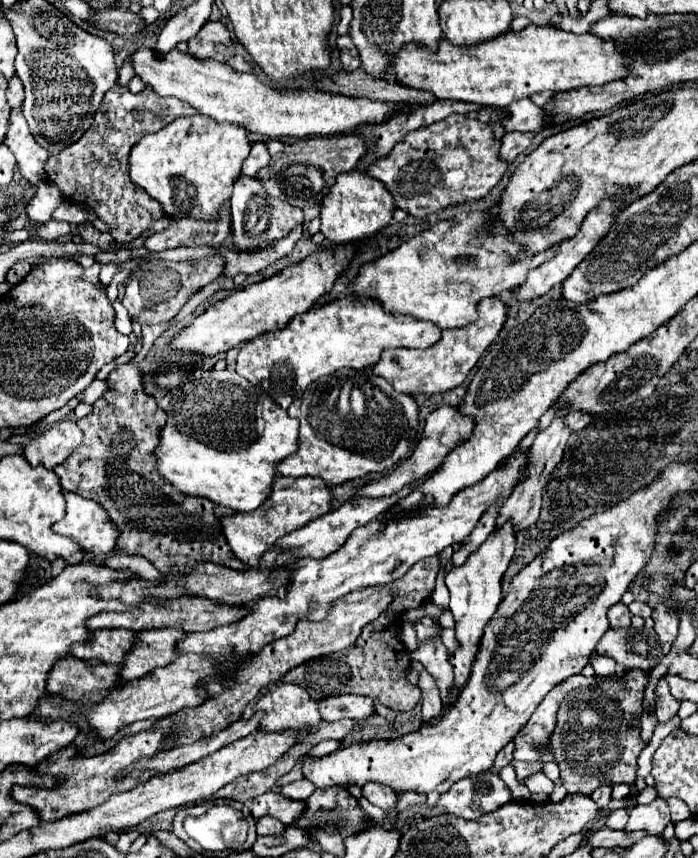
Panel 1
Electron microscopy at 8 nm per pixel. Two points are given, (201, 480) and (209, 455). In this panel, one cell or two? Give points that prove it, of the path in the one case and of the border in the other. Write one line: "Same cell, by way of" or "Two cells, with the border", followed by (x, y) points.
Same cell, by way of (199, 468)

